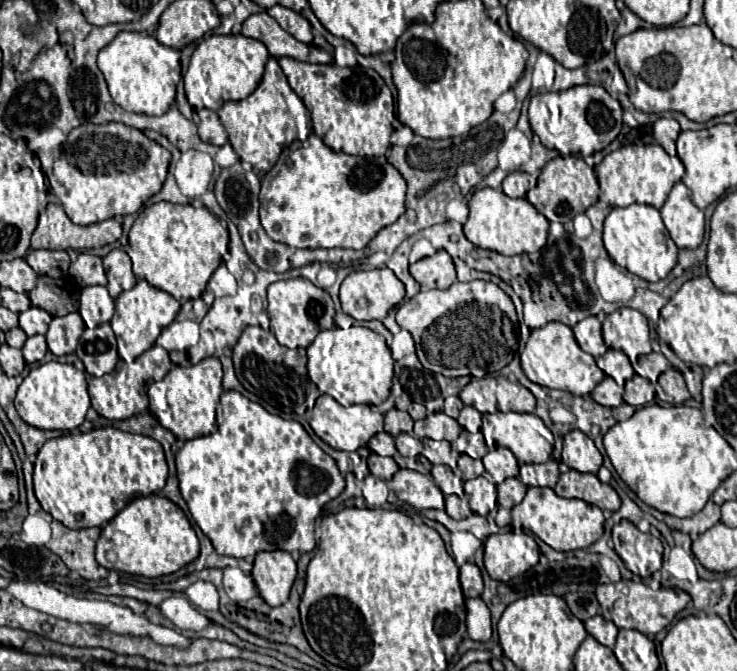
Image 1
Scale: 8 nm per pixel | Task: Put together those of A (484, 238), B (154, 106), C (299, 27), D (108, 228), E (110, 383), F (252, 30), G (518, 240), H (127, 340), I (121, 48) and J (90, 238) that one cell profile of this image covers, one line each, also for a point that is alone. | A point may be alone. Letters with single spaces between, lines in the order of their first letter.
A G
B I
C
D J
E
F
H

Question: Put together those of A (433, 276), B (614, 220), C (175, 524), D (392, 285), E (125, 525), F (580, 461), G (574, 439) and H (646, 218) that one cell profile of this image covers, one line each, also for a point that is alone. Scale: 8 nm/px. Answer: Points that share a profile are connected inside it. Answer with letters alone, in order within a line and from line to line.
A
B H
C E
D
F G

